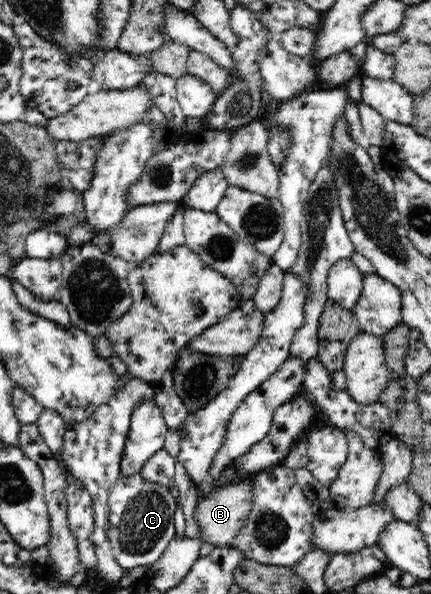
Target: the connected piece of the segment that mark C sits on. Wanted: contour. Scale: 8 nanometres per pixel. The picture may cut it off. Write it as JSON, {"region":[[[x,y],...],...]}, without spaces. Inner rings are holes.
{"region":[[[140,474],[121,476],[109,490],[108,507],[109,529],[108,539],[112,545],[112,553],[123,570],[135,566],[149,566],[160,558],[166,550],[174,534],[174,512],[177,500],[170,495],[168,487],[145,482]]]}

